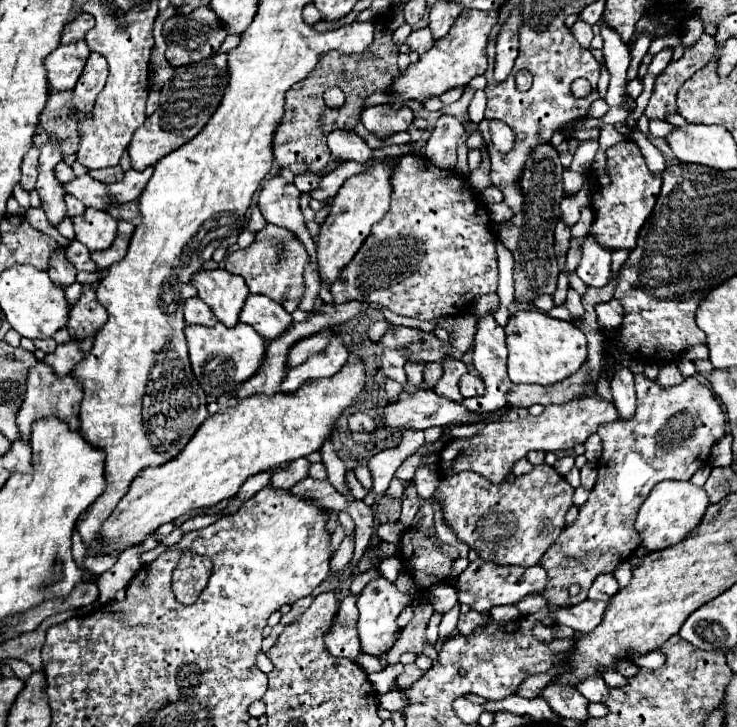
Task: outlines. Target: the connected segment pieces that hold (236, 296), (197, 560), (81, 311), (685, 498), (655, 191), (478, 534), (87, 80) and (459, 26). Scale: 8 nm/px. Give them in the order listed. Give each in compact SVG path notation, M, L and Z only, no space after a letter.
M222 268L218 270L198 270L192 278L198 298L204 300L214 316L224 326L234 326L238 322L240 310L246 302L246 296L250 294L244 278L234 276Z
M184 552L172 576L172 589L178 602L194 604L198 594L206 588L210 574L212 564L206 558L194 552Z
M88 284L82 286L82 296L70 310L70 320L68 320L70 336L76 340L84 340L96 334L106 320L108 320L108 314L106 314L106 308L98 302L96 290Z
M664 480L664 482L658 482L658 486L654 486L654 490L646 498L646 502L640 506L634 528L638 530L638 534L642 538L642 546L648 552L664 550L668 546L682 542L682 538L688 538L690 532L702 520L708 506L710 506L710 500L708 500L708 494L704 492L704 488L694 486L690 482Z
M622 140L616 146L606 148L606 166L604 172L610 176L608 186L600 186L594 174L596 170L588 170L588 180L592 184L592 196L590 206L594 210L594 222L588 230L588 234L594 234L606 250L632 250L636 246L638 230L644 226L648 216L652 214L652 208L656 204L656 198L660 194L662 178L650 174L636 142Z
M548 464L534 466L532 472L516 478L514 482L492 484L484 476L476 472L460 472L448 474L440 478L440 486L434 492L434 500L442 508L444 524L456 534L460 542L464 542L470 550L474 550L482 560L494 562L498 566L534 566L542 558L542 554L558 540L564 530L564 516L572 506L574 488Z
M92 52L84 72L74 88L74 100L72 100L72 110L78 118L88 116L92 112L92 106L96 102L96 96L102 92L104 82L108 76L108 62L100 54Z
M464 10L460 18L454 22L450 32L436 40L432 50L420 56L416 64L410 64L390 86L394 108L404 108L406 102L416 100L424 104L428 98L440 96L450 88L466 86L474 76L484 74L488 68L486 62L486 44L488 32L498 22L498 12L482 12L482 10Z

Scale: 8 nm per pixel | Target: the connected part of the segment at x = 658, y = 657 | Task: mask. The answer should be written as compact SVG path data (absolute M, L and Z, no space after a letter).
M658 650L648 652L648 654L644 654L644 656L642 656L642 654L640 654L640 656L632 654L630 660L632 660L636 666L640 666L640 668L650 668L650 670L654 670L654 668L658 668L658 666L662 666L662 664L666 662L664 654L658 652Z

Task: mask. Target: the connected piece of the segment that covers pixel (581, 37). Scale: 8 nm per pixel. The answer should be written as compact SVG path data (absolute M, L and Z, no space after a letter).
M578 18L576 20L576 24L570 28L570 32L574 34L574 38L584 46L584 48L588 48L590 46L590 40L592 40L592 26L590 24L586 24L582 18Z

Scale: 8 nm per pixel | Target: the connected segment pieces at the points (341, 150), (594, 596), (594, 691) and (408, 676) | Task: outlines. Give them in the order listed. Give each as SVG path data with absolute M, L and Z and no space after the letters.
M336 130L328 136L328 146L336 158L344 160L356 160L360 164L366 164L372 158L370 146L354 132Z
M600 574L588 590L588 600L610 600L618 592L618 582L612 574Z
M598 674L586 676L582 682L576 684L576 688L588 698L588 702L602 702L608 696L608 686L604 684L602 676L598 676Z
M406 664L404 666L404 672L398 676L398 686L402 686L402 688L406 688L406 686L410 686L410 684L414 684L416 680L420 680L422 678L422 670L418 670L414 664Z

